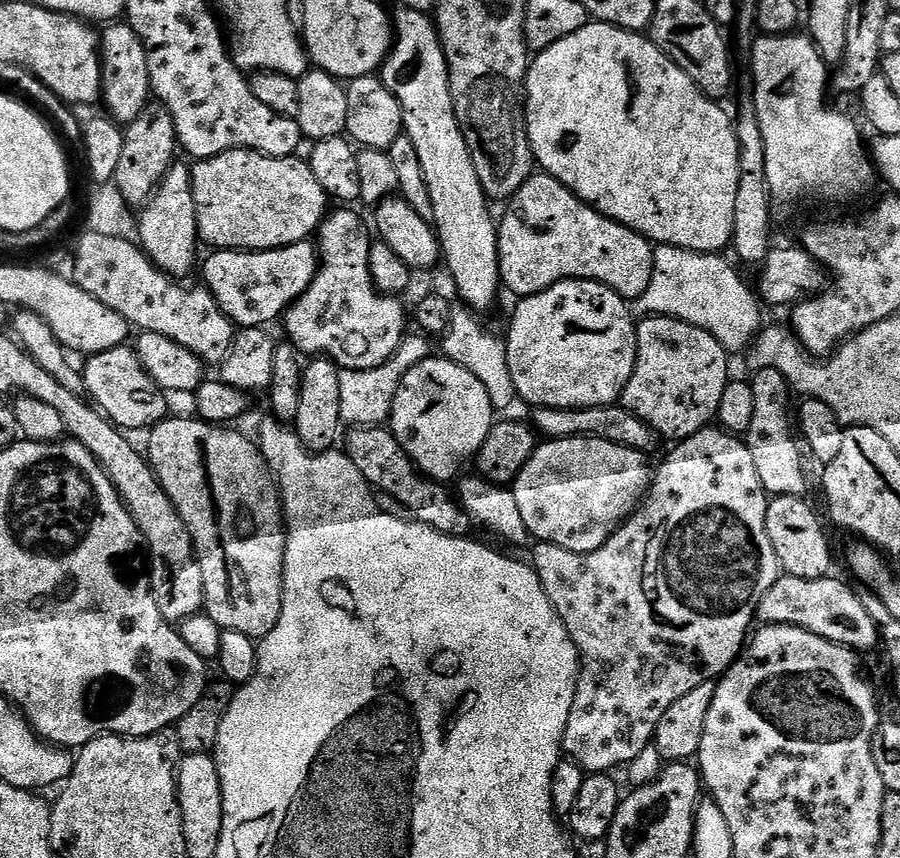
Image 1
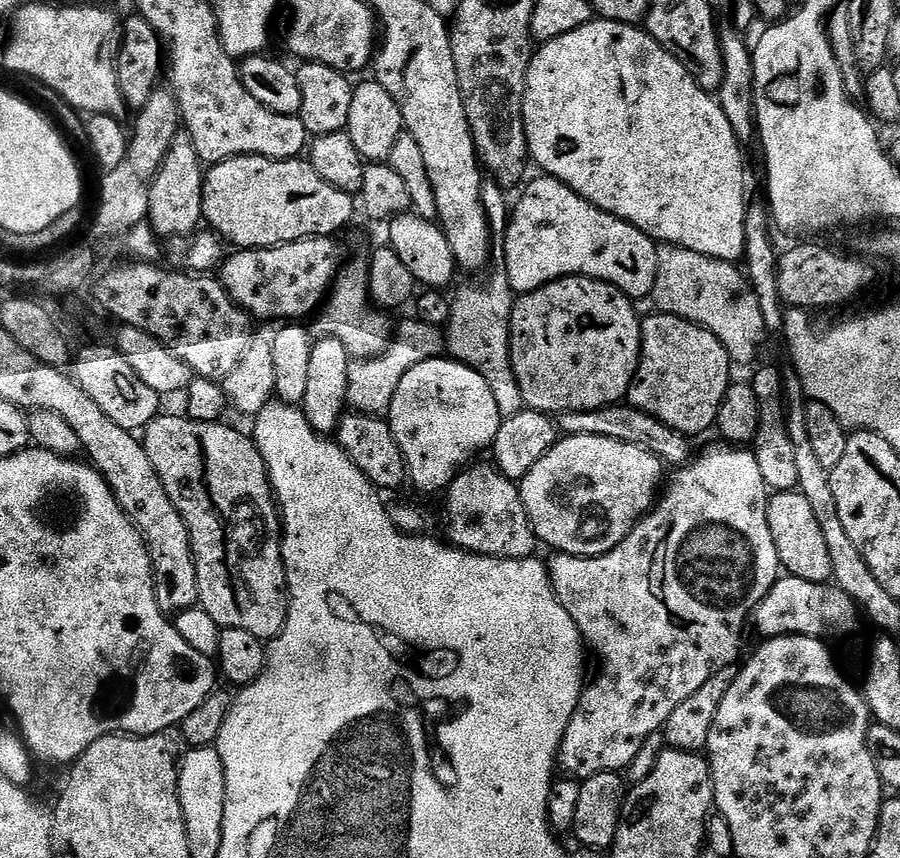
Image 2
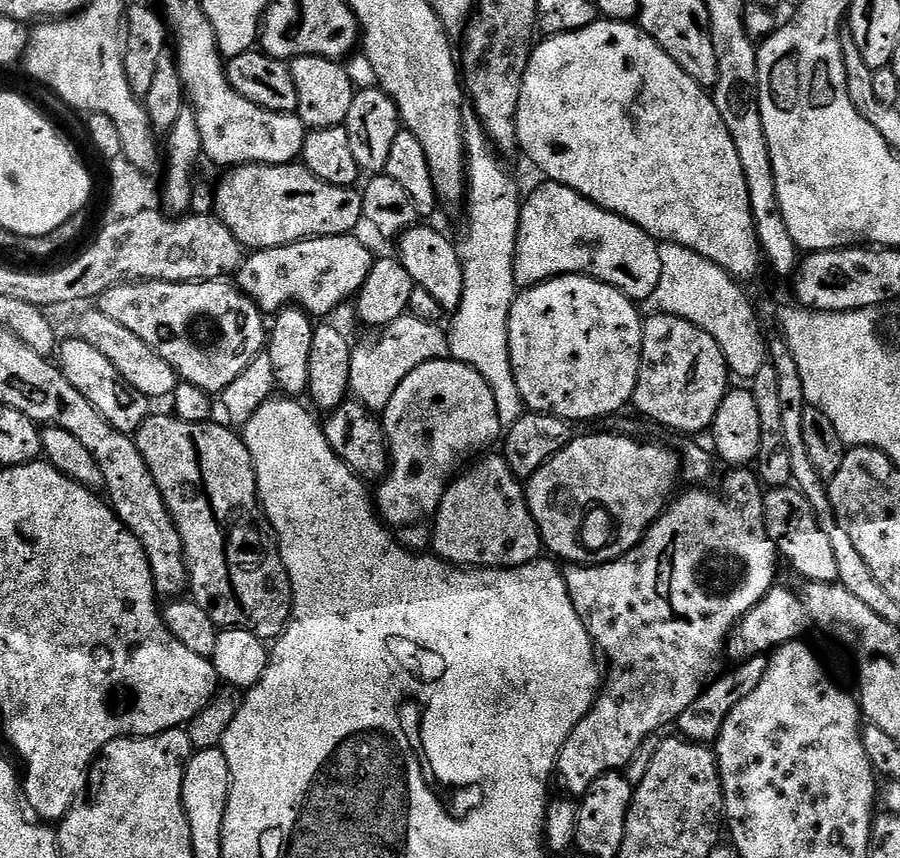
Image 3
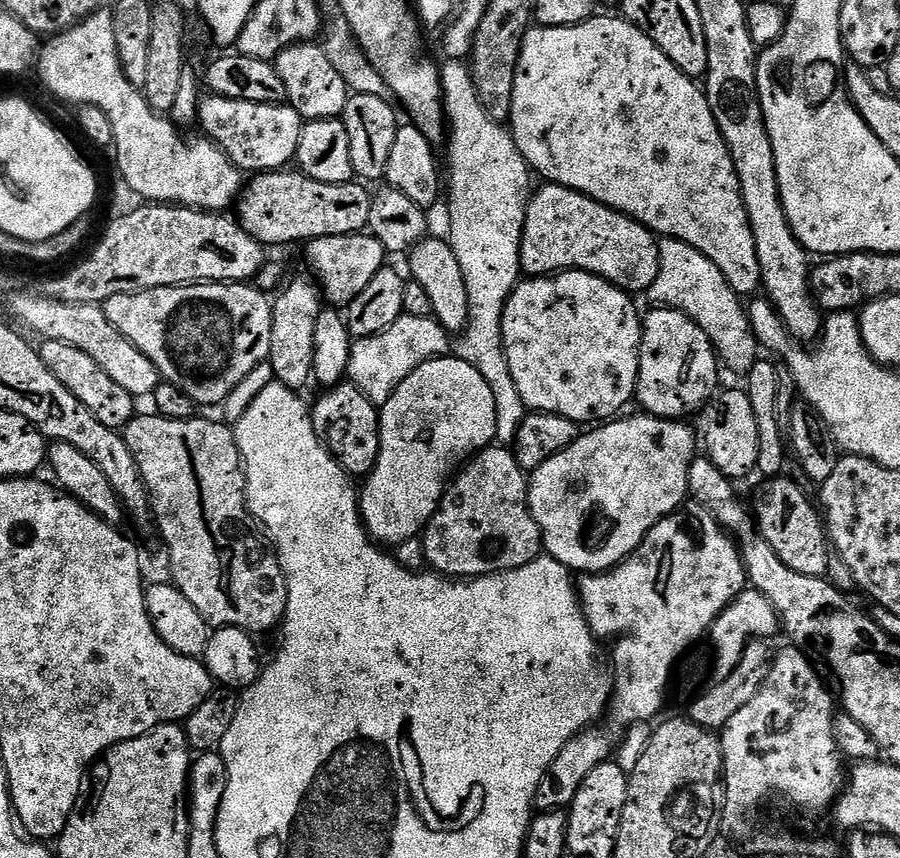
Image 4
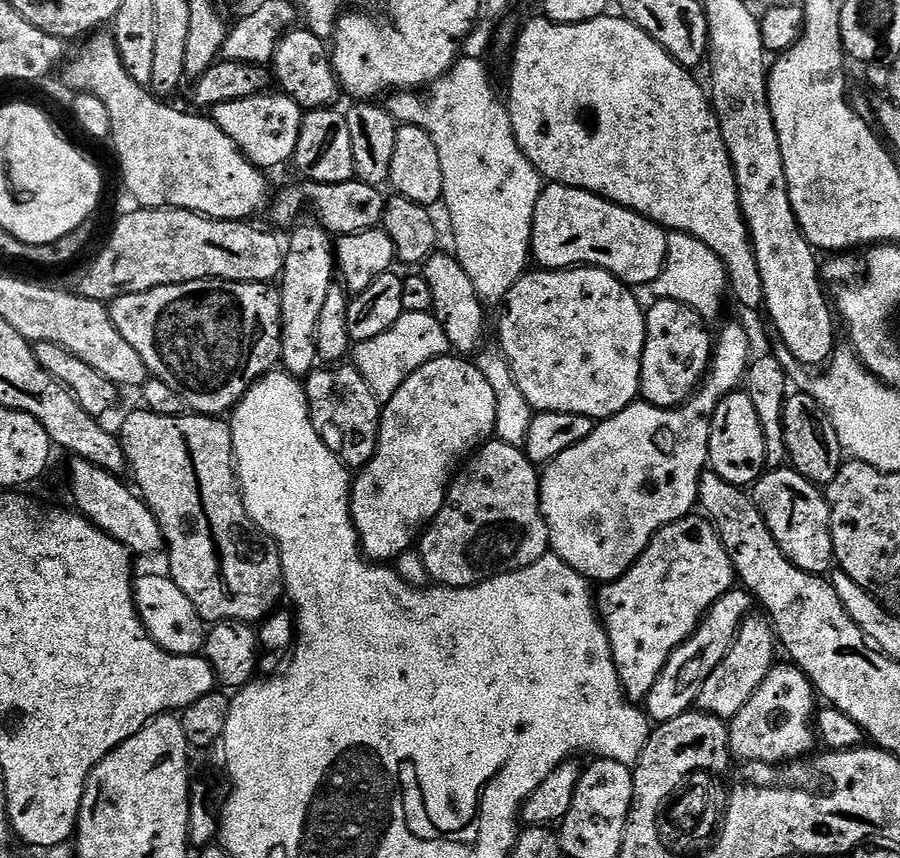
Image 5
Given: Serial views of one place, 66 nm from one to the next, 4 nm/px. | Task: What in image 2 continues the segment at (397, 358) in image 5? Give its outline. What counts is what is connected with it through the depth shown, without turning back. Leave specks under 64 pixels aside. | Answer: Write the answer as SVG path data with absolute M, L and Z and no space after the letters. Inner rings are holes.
M415 318L404 320L395 325L388 349L380 356L372 356L368 360L352 360L350 378L348 379L348 402L355 411L366 416L383 417L390 410L390 402L394 402L394 390L398 390L398 382L418 362L435 360L446 352L446 336L439 328Z

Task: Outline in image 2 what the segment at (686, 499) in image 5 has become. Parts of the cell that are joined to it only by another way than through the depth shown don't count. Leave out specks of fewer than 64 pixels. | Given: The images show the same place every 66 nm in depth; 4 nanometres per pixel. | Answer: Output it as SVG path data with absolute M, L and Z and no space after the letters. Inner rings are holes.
M564 436L518 481L520 497L526 506L537 541L549 544L556 552L571 556L601 556L630 534L630 530L652 511L662 488L660 475L665 465L642 446L630 446L630 442L618 442L614 438L597 436Z

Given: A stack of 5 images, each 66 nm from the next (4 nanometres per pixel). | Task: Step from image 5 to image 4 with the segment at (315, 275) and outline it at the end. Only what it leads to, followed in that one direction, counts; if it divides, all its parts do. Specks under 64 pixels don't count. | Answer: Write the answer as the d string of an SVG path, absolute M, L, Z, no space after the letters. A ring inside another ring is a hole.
M311 279L308 280L292 280L289 284L287 281L279 289L280 297L272 300L270 354L266 362L272 368L275 383L293 390L304 390L312 380L314 326L318 326L318 314L322 310L322 293Z

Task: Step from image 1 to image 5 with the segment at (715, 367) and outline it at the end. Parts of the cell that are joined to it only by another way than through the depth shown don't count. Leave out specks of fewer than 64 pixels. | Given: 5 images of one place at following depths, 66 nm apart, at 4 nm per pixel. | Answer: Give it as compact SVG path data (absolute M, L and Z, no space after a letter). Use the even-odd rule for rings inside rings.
M656 300L653 305L652 309L647 309L644 318L646 342L640 363L640 396L643 403L653 404L656 408L676 408L699 389L710 367L714 340L711 335L704 333L705 321L690 306L673 300Z

